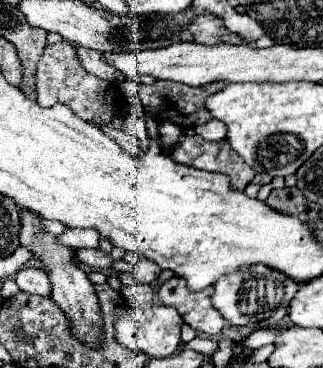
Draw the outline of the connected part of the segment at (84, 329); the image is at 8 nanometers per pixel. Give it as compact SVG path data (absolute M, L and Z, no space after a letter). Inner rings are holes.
M21 208L21 230L19 230L19 246L27 248L33 254L33 260L39 262L43 266L43 270L47 272L53 292L51 298L65 310L65 314L69 316L71 328L75 332L75 336L79 340L85 340L87 346L97 348L101 342L101 310L99 310L99 302L93 290L91 280L87 278L85 270L79 268L79 262L75 260L75 248L63 246L59 242L59 238L55 234L45 232L45 228L41 226L41 218L39 214Z

